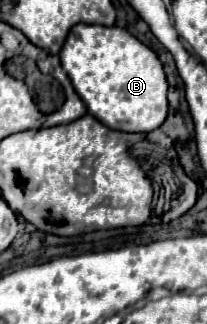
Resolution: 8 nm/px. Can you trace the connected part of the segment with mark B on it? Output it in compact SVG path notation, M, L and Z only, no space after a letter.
M76 24L60 50L64 72L88 112L104 126L122 132L152 132L166 120L169 84L158 56L118 26Z

